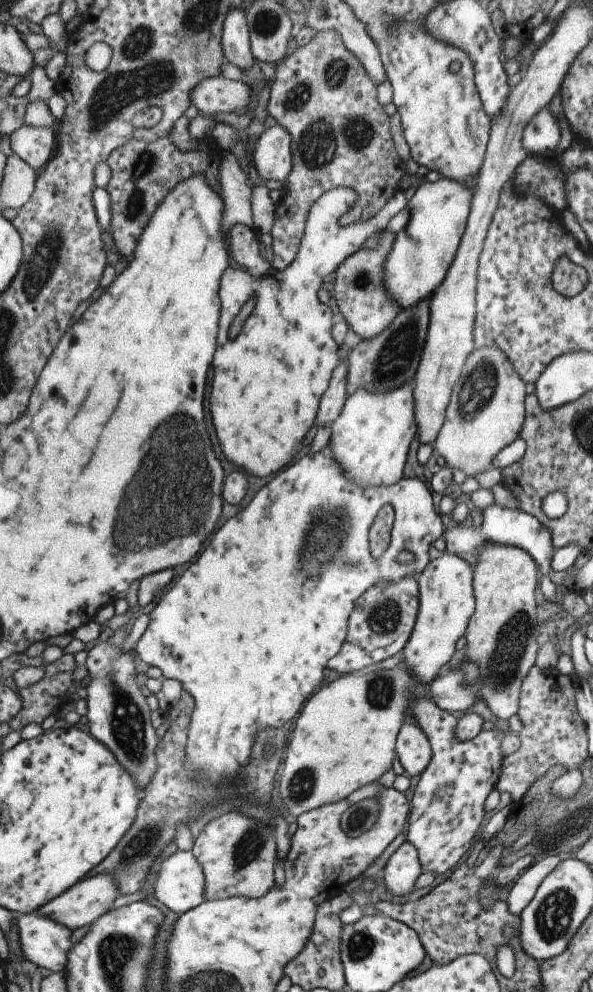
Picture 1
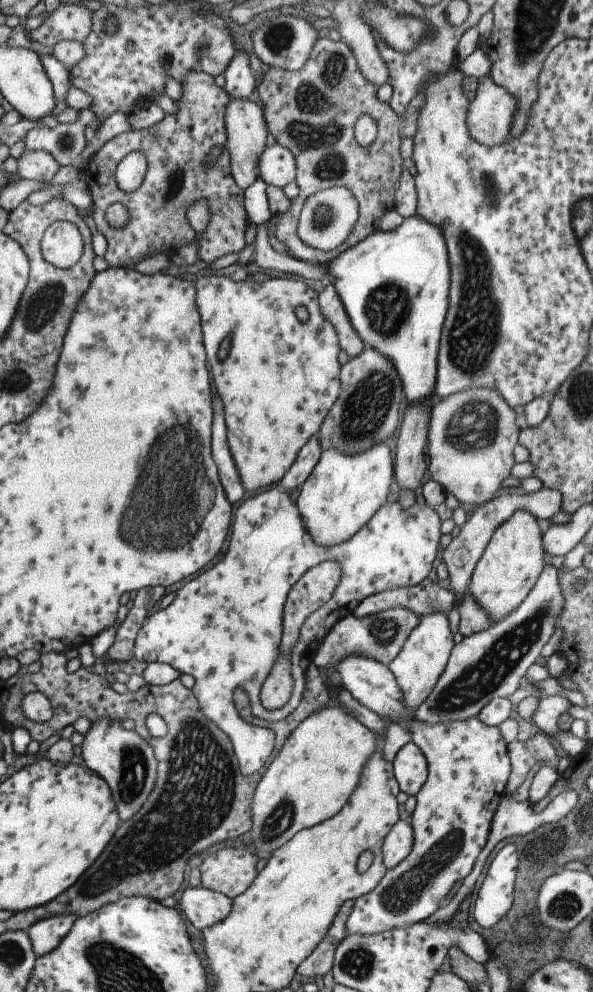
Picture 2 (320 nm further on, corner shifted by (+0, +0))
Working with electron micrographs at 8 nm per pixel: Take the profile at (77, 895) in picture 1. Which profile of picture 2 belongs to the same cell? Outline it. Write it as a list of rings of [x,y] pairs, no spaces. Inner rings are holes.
[[[54,915],[26,928],[31,950],[36,957],[49,954],[69,932],[75,915]]]

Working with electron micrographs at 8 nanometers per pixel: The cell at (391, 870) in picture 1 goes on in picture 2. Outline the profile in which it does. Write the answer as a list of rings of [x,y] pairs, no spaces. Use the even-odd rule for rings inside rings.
[[[398,820],[382,840],[382,859],[386,868],[395,866],[410,851],[413,842],[410,824]]]

